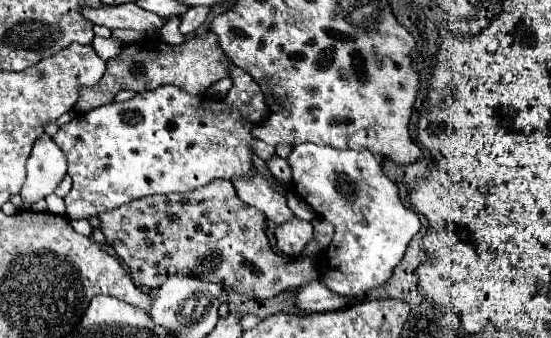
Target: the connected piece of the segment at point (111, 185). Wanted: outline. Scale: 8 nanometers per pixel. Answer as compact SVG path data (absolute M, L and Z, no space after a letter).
M233 63L229 70L233 88L223 98L191 96L177 86L167 84L157 90L135 94L127 102L113 102L87 114L79 114L69 124L63 124L53 140L65 152L67 174L73 180L71 192L63 198L67 216L71 220L89 220L143 196L189 192L215 178L251 178L255 174L251 160L255 138L251 136L251 128L269 116L269 108L259 84L247 72Z

